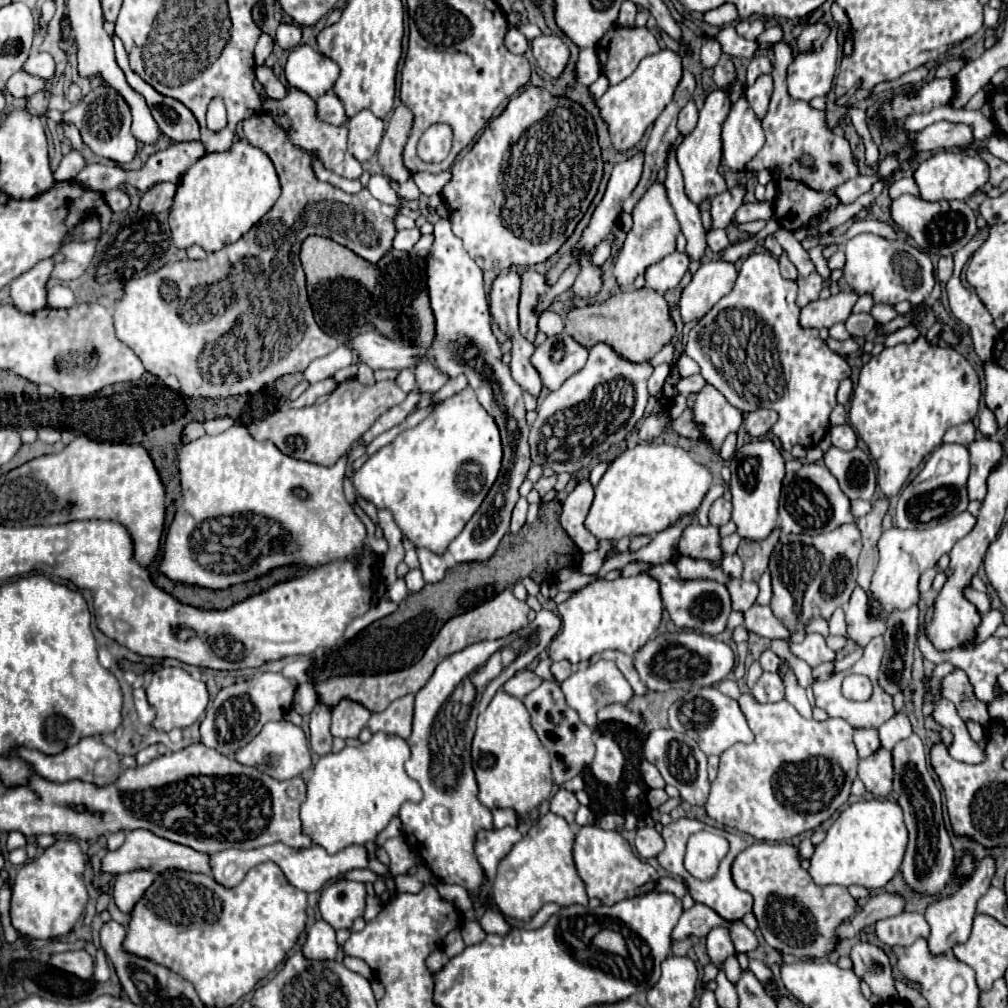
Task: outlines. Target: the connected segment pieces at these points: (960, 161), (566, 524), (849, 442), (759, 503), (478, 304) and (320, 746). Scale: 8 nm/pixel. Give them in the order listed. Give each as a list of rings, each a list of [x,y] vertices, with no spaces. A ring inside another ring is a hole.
[[[940,151],[922,161],[914,171],[914,181],[920,189],[924,201],[942,201],[942,199],[968,199],[978,187],[988,181],[988,165],[980,157],[968,157],[960,151]]]
[[[580,481],[574,491],[566,497],[564,505],[562,505],[562,515],[560,515],[560,525],[562,529],[568,533],[568,537],[574,541],[574,545],[582,551],[582,553],[590,553],[598,549],[598,539],[584,529],[584,519],[590,511],[594,499],[594,487],[592,483]]]
[[[848,423],[830,427],[830,437],[832,437],[832,445],[834,445],[834,447],[846,449],[846,451],[854,449],[858,440],[856,433],[852,431],[852,427],[850,427]]]
[[[754,439],[734,453],[728,461],[732,469],[730,493],[732,493],[732,521],[736,523],[736,533],[748,541],[766,539],[778,525],[778,499],[784,479],[784,459],[770,439]]]
[[[440,219],[434,225],[434,243],[426,255],[426,289],[430,295],[430,307],[436,323],[434,343],[420,355],[422,361],[430,361],[436,369],[440,369],[448,377],[456,377],[458,373],[468,377],[470,387],[476,391],[480,405],[496,419],[502,439],[502,469],[480,509],[466,523],[462,533],[450,543],[448,551],[454,555],[458,563],[486,561],[490,559],[502,537],[508,533],[510,515],[518,501],[518,489],[526,479],[530,469],[530,449],[528,449],[528,425],[526,425],[526,409],[522,401],[522,389],[512,379],[510,369],[502,363],[500,345],[490,327],[490,311],[488,301],[484,297],[484,279],[482,269],[474,263],[474,259],[464,251],[464,245],[456,235],[452,235],[448,219]]]
[[[316,705],[310,713],[310,747],[316,755],[330,753],[332,735],[330,735],[330,709]]]

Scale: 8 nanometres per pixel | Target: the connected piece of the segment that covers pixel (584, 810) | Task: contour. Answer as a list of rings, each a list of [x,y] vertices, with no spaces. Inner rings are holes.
[[[581,805],[576,812],[575,822],[579,826],[594,824],[595,818],[587,806]]]

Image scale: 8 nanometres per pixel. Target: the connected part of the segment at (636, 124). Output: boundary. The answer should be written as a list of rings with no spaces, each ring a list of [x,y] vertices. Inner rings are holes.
[[[662,49],[660,53],[642,59],[630,77],[626,77],[618,85],[612,85],[596,101],[600,109],[600,117],[608,127],[608,135],[616,151],[624,153],[628,149],[634,149],[640,143],[646,129],[656,121],[656,117],[672,101],[676,83],[680,83],[680,75],[682,75],[680,55],[670,49]]]

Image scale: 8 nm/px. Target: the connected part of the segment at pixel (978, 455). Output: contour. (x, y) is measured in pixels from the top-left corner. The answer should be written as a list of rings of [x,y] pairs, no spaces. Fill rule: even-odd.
[[[982,437],[968,445],[968,453],[970,453],[968,497],[982,501],[986,495],[986,479],[992,467],[996,467],[996,463],[1000,463],[1000,459],[1004,457],[1004,449],[1000,443]]]

